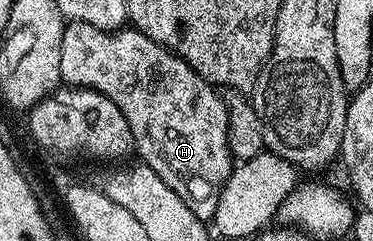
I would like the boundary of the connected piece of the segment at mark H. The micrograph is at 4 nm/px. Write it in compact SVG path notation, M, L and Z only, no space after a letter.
M74 21L68 22L64 26L61 37L61 80L68 87L88 87L105 97L109 97L109 101L113 101L113 105L117 105L117 109L121 109L121 113L125 113L125 121L129 121L129 129L135 138L134 150L137 155L139 151L138 158L146 163L149 169L153 169L153 173L157 173L157 177L161 177L161 181L165 181L165 185L169 185L169 189L173 189L184 199L189 205L189 209L193 209L197 218L204 221L214 220L215 198L224 181L231 176L233 156L227 144L227 104L224 96L212 84L205 82L181 57L177 57L169 49L157 45L157 41L145 37L145 33L134 29L102 31L88 23L76 23Z

